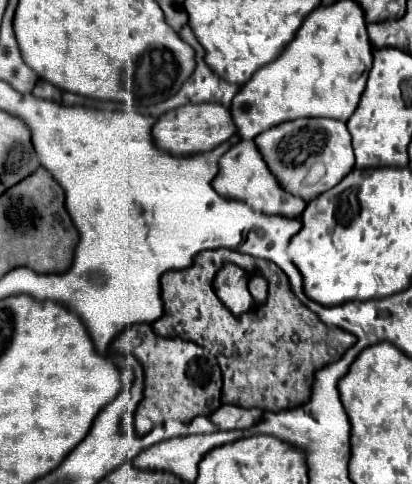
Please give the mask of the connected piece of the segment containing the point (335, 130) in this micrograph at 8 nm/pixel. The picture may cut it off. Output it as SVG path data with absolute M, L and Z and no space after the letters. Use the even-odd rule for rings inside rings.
M336 119L286 121L282 125L272 127L270 131L264 131L262 135L258 135L258 139L254 139L254 143L256 143L258 151L262 153L272 175L278 179L280 187L284 191L288 191L290 195L304 199L306 203L314 201L320 193L338 185L354 169L354 153L352 153L350 133L348 133L346 125L342 121L336 121ZM316 161L322 161L326 165L326 175L316 185L304 187L302 181Z

